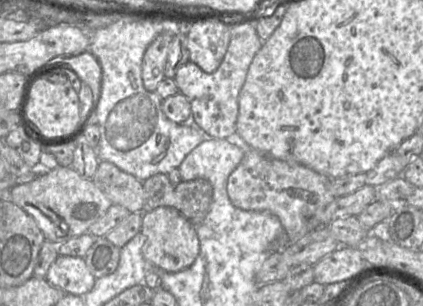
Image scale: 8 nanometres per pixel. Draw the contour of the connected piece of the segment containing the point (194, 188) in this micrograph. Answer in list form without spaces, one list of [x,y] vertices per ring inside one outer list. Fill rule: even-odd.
[[[157,173],[143,181],[145,202],[143,212],[159,206],[178,210],[195,227],[207,215],[213,196],[209,181],[197,178],[173,184],[167,174]]]

